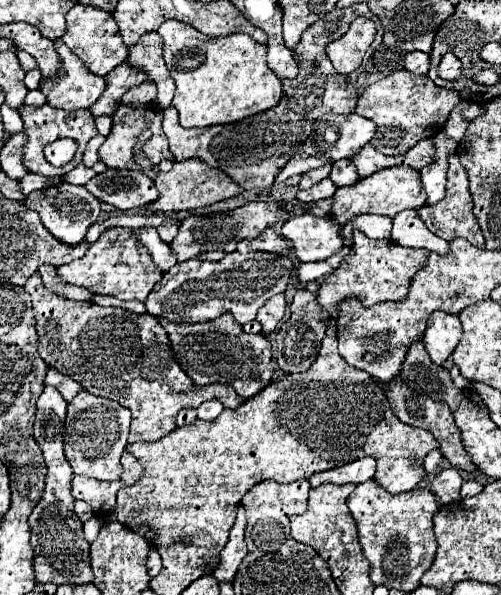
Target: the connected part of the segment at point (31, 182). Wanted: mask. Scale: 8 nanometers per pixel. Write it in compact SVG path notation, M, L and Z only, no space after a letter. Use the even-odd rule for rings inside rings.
M27 174L23 180L21 180L21 190L23 194L31 194L33 190L43 190L51 184L59 184L61 178L55 176L55 178L49 178L49 176L43 176L43 174Z

